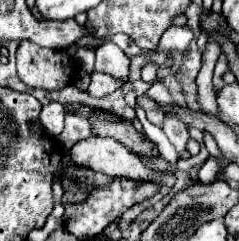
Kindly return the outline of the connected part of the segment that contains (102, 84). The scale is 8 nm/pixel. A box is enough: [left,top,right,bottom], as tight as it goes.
[87,72,121,98]

